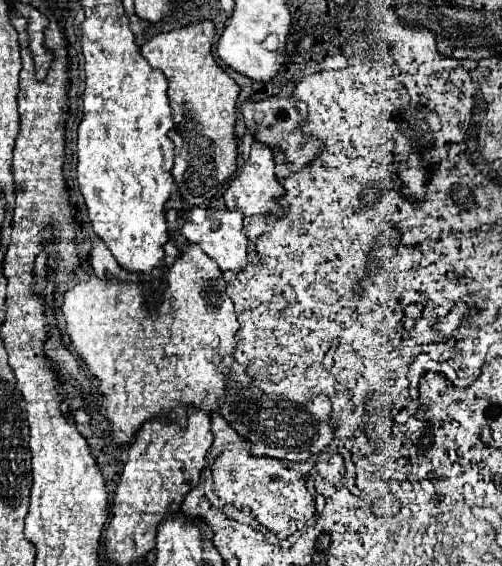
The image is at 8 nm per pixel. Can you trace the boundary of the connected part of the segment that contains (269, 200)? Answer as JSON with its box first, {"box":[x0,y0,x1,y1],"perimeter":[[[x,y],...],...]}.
{"box":[225,141,287,219],"perimeter":[[[253,141],[253,149],[251,149],[251,157],[249,163],[245,163],[245,167],[239,167],[239,173],[235,177],[235,181],[231,181],[229,189],[225,191],[225,205],[229,211],[241,211],[245,217],[251,215],[273,215],[277,219],[283,219],[287,215],[287,209],[283,209],[279,205],[277,197],[283,197],[283,187],[275,177],[275,163],[273,163],[273,153],[267,151],[267,147],[263,147],[261,143]]]}

